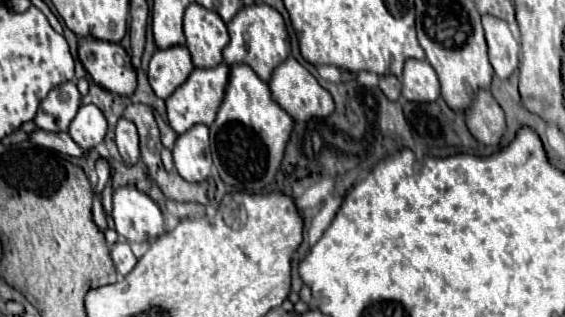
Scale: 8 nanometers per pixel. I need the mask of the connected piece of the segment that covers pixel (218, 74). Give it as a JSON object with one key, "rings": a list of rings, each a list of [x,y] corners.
{"rings":[[[219,64],[215,68],[195,68],[189,78],[165,100],[167,104],[167,118],[169,118],[169,126],[177,132],[183,134],[189,128],[193,128],[195,124],[205,124],[211,126],[211,122],[215,120],[215,114],[219,110],[225,86],[227,86],[227,78],[229,78],[229,66],[227,64]]]}

